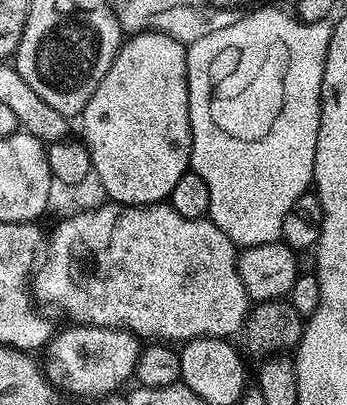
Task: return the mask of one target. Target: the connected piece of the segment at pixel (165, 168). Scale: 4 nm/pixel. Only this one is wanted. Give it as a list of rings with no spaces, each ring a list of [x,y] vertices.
[[[150,32],[132,35],[117,51],[111,68],[107,68],[107,76],[103,76],[103,80],[99,80],[99,88],[95,88],[95,96],[91,96],[91,100],[85,105],[84,112],[79,116],[82,134],[80,137],[83,139],[85,147],[89,149],[93,172],[98,173],[100,179],[103,180],[106,196],[109,200],[121,202],[125,206],[152,206],[164,203],[168,199],[171,188],[175,188],[179,176],[183,176],[190,169],[189,157],[193,151],[193,137],[189,123],[189,81],[187,80],[187,60],[185,59],[186,49],[186,43],[175,40],[166,34]]]

